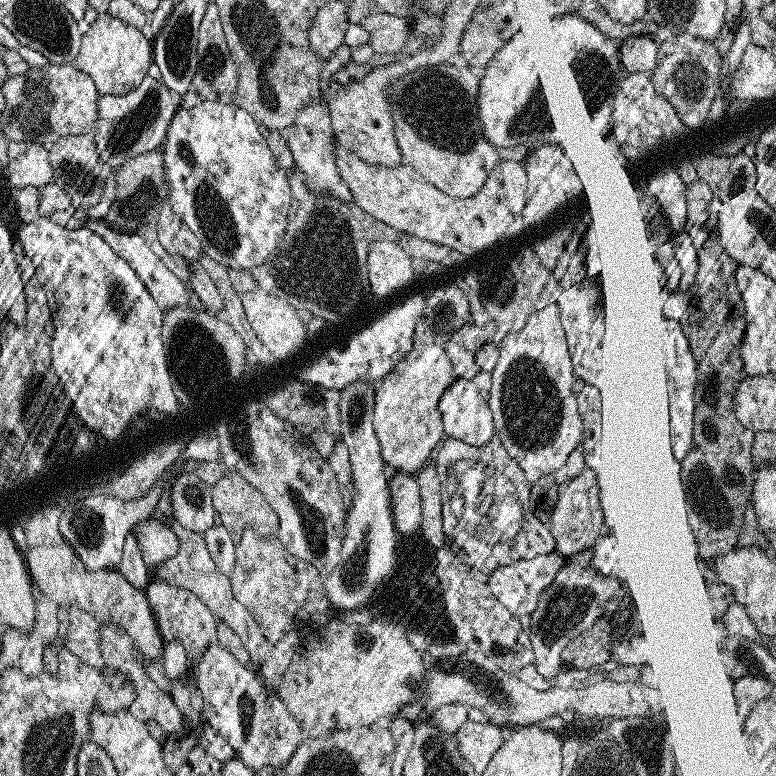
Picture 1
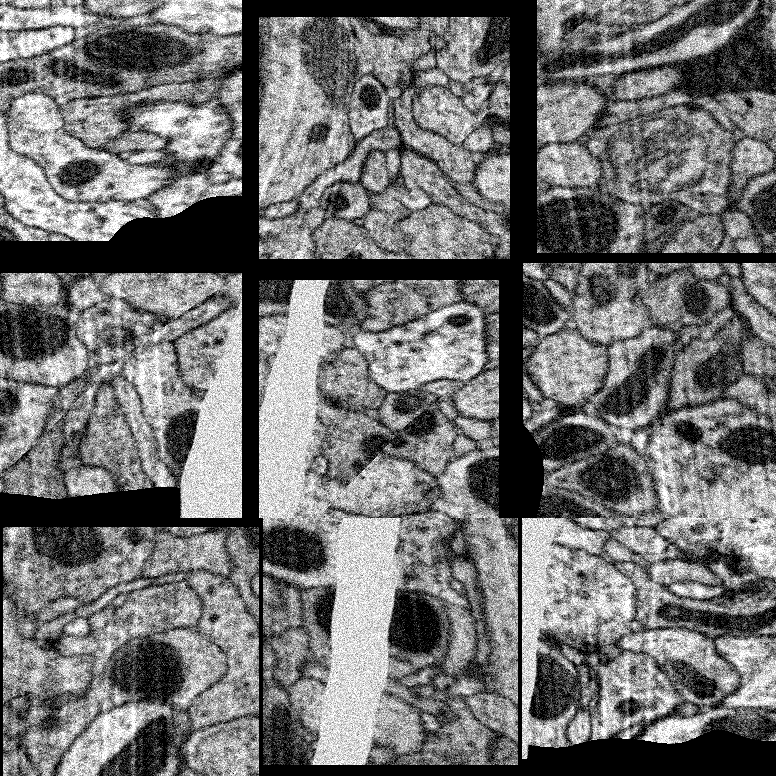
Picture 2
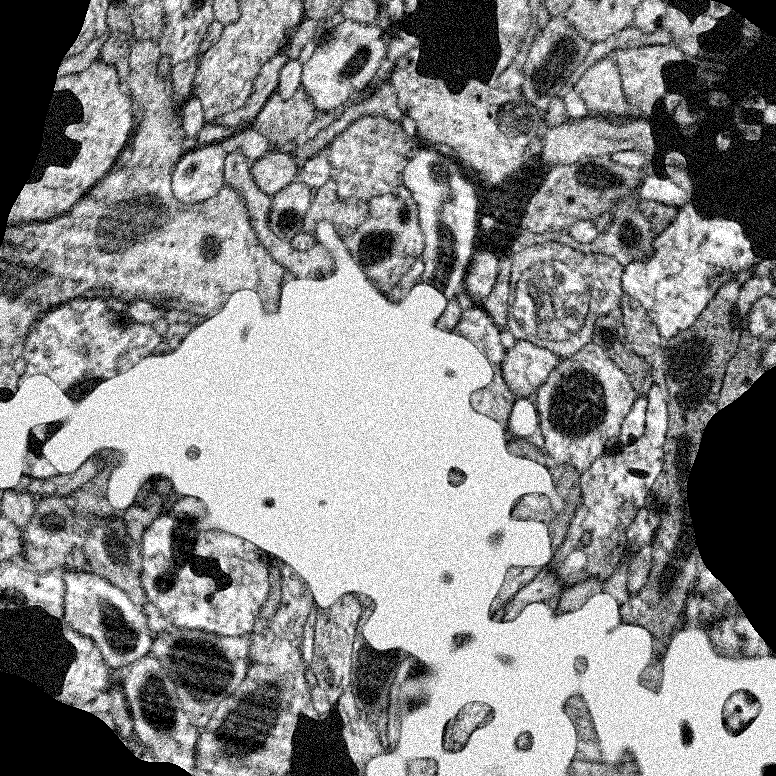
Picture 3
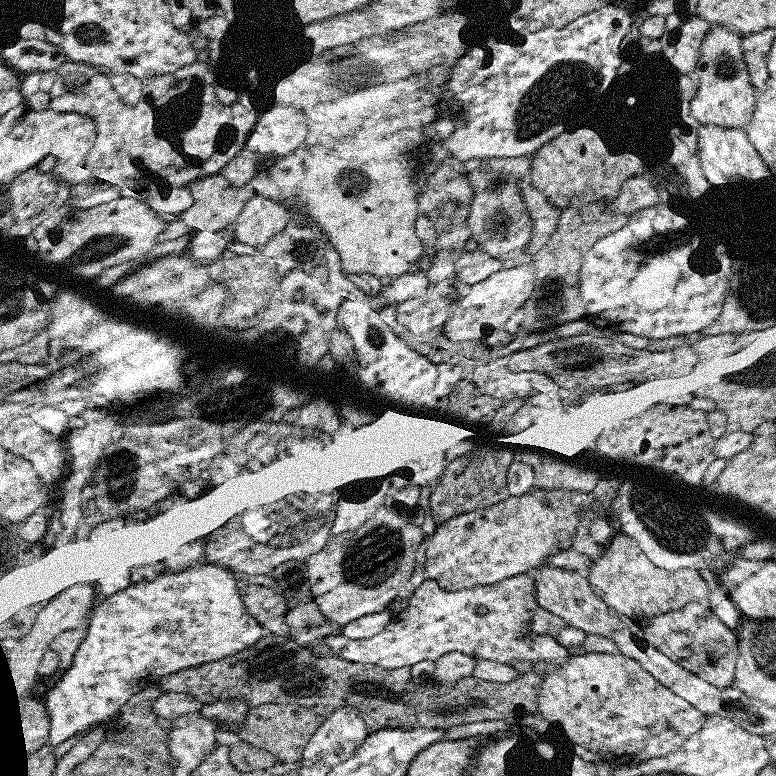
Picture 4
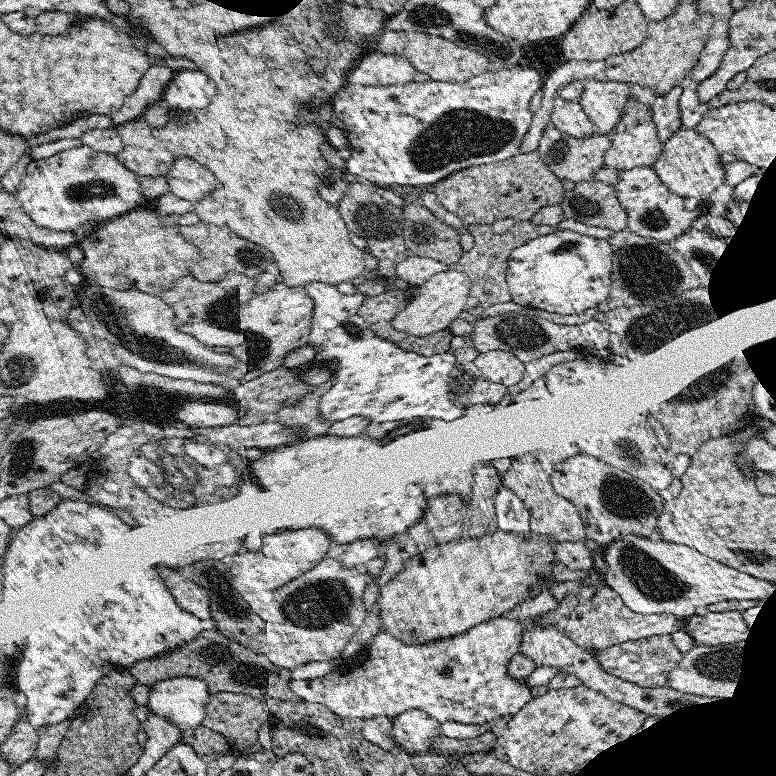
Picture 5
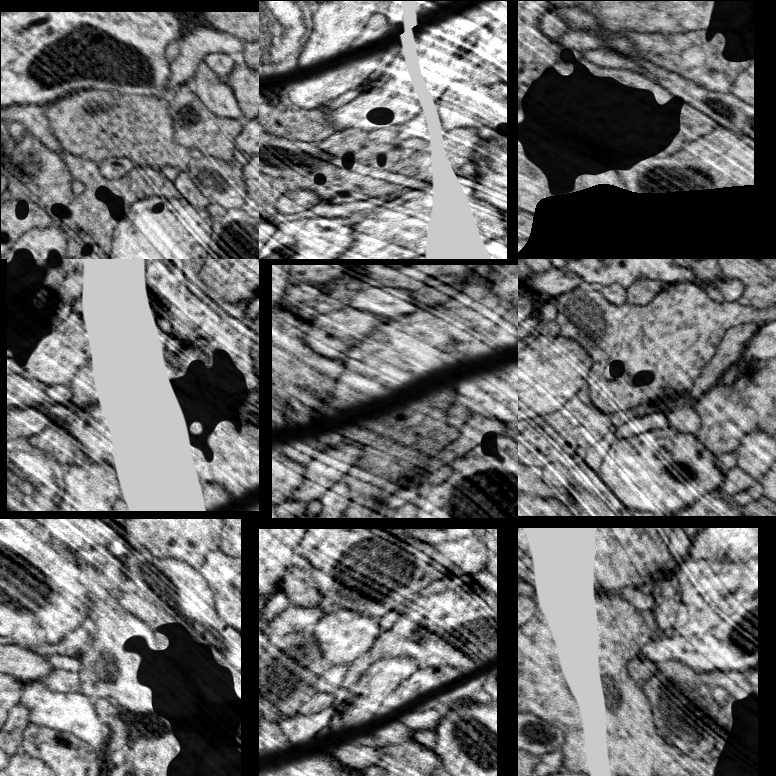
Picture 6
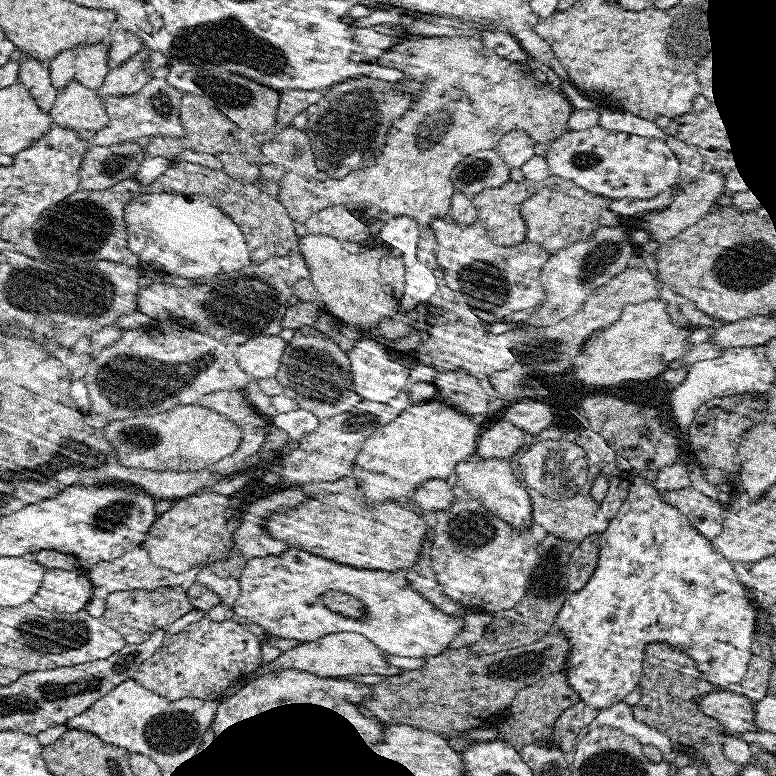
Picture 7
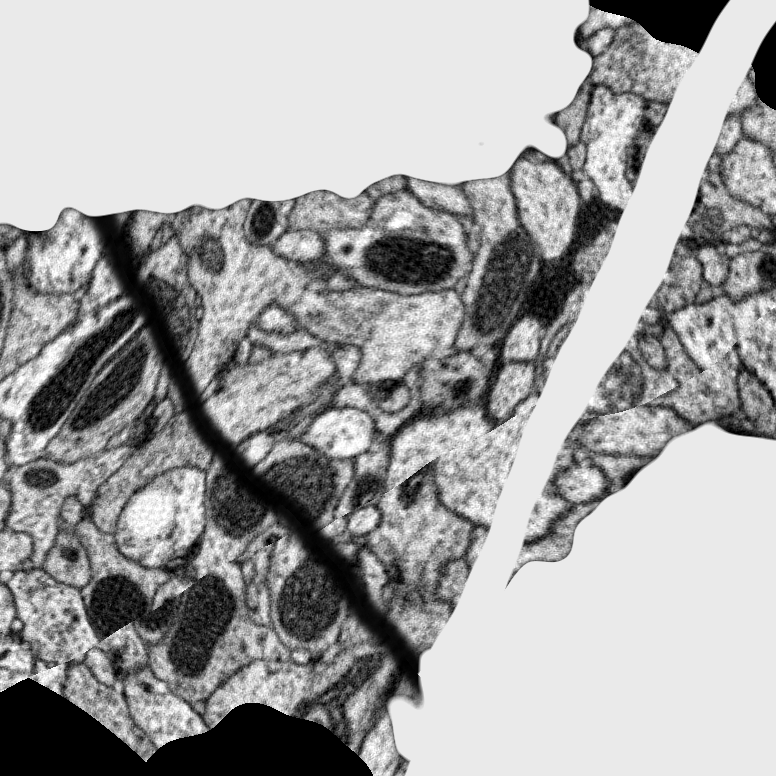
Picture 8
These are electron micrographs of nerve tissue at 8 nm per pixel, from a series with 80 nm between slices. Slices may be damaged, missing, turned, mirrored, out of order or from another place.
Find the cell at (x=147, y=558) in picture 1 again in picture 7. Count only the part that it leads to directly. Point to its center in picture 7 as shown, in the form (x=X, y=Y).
(x=516, y=148)

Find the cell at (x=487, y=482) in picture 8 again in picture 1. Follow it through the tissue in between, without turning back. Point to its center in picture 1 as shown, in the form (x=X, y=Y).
(x=408, y=418)

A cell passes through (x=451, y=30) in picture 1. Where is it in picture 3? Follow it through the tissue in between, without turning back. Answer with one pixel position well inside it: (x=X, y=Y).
(x=335, y=630)

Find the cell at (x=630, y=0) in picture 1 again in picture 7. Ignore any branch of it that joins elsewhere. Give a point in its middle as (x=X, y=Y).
(x=66, y=592)

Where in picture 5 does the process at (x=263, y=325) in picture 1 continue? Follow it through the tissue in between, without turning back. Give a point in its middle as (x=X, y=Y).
(x=440, y=300)

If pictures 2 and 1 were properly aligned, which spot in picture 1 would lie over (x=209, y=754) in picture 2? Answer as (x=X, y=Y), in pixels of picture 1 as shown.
(x=555, y=184)

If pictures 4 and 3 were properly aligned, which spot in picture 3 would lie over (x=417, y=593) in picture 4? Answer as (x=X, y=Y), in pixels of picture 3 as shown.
(x=598, y=464)

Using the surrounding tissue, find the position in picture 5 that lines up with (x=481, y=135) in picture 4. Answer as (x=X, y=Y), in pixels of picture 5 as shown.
(x=384, y=164)

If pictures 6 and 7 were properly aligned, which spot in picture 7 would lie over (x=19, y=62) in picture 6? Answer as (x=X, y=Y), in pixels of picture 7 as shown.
(x=297, y=53)

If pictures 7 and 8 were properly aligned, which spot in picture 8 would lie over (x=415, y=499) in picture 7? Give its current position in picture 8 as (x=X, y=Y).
(x=560, y=496)

